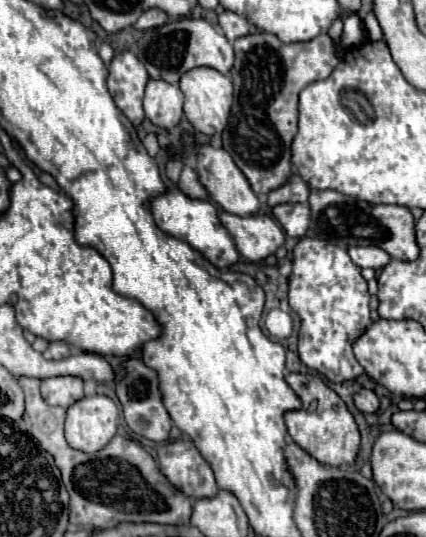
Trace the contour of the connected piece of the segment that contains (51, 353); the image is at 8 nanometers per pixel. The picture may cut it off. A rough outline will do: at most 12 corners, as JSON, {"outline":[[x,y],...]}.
{"outline":[[50,343],[44,351],[46,359],[70,357],[66,343]]}

